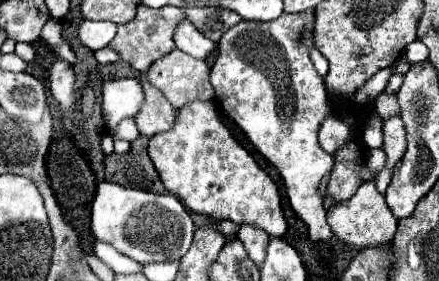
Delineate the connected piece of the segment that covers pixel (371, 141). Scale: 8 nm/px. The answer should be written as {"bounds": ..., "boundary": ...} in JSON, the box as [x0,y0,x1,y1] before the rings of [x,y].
{"bounds":[362,120,382,150],"boundary":[[[370,120],[368,126],[364,128],[362,142],[368,150],[372,148],[382,148],[382,134],[380,134],[380,120]]]}

